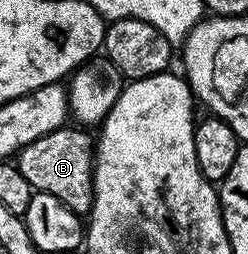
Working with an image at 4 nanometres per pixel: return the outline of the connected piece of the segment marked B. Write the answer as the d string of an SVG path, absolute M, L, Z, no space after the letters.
M64 125L53 133L25 145L19 150L17 165L25 176L25 181L35 191L53 193L53 197L65 201L73 213L80 217L90 216L91 206L95 200L95 148L96 140L86 135L79 125Z

